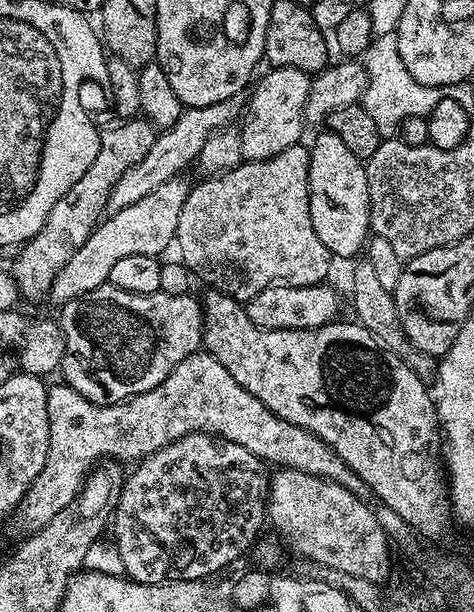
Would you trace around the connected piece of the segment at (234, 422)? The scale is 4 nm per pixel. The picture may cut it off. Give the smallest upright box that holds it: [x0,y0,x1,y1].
[20,349,364,532]

